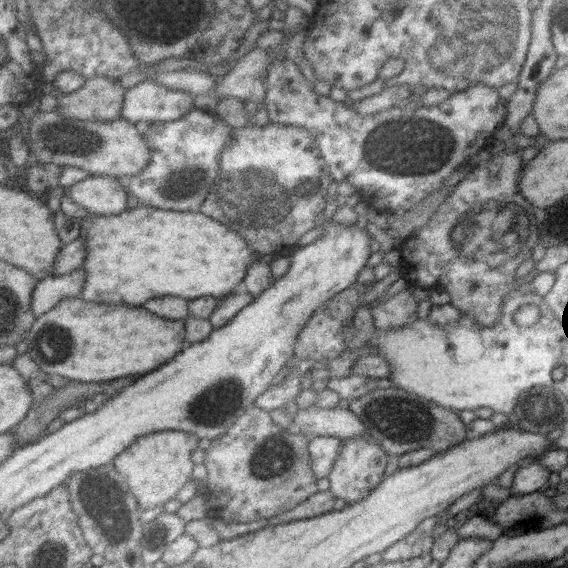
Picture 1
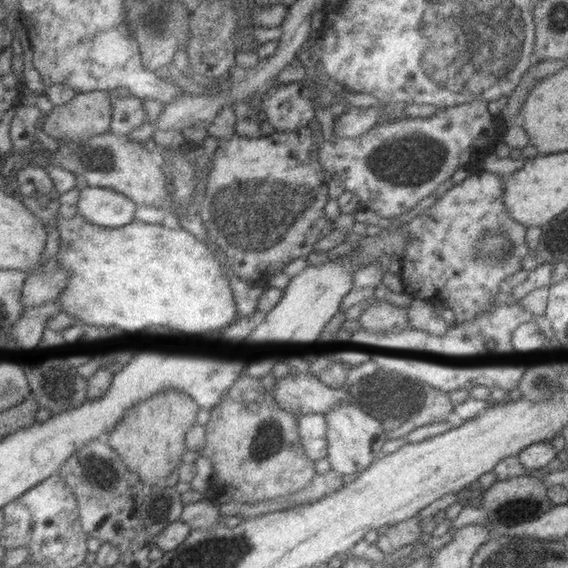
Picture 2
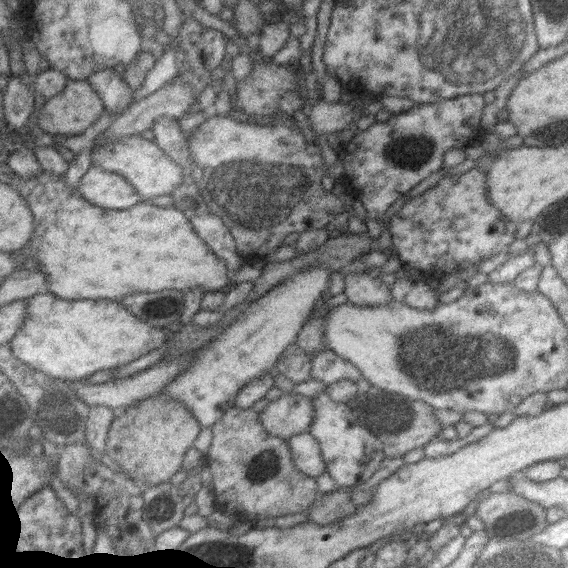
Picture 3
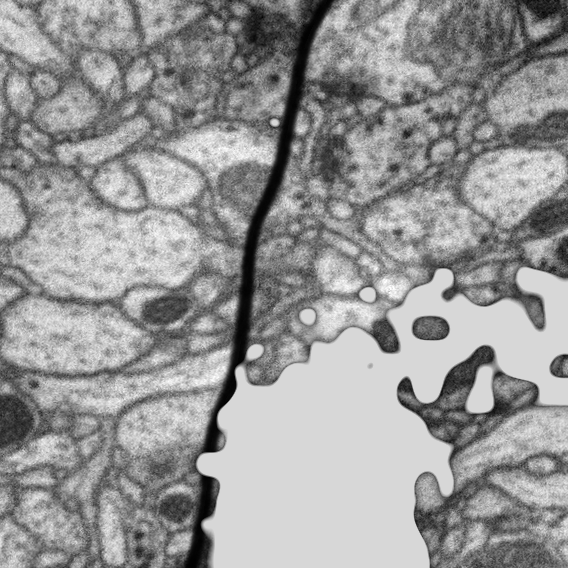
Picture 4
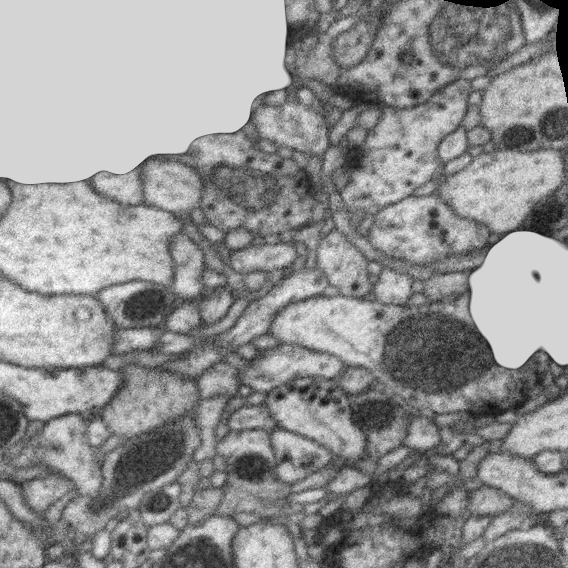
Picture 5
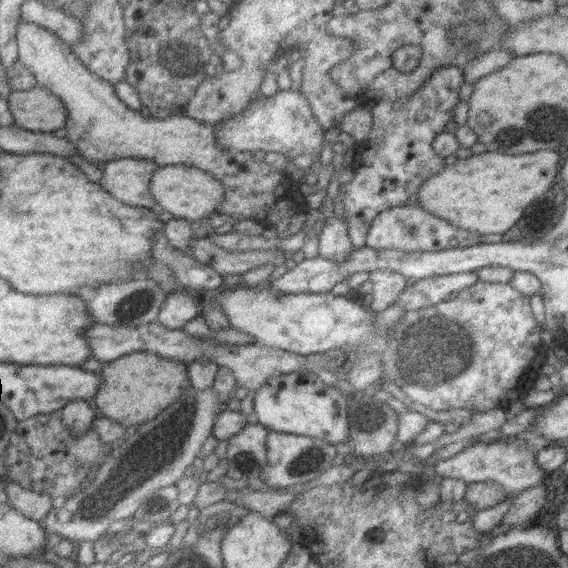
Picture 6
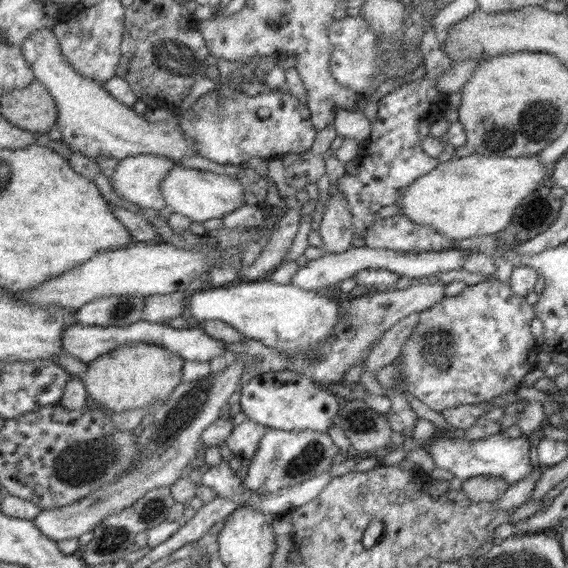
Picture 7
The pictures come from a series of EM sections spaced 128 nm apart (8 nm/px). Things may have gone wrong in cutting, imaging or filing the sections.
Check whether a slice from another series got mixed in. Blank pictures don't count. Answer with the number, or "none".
none

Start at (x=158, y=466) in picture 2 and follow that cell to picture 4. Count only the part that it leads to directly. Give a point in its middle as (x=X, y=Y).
(x=179, y=421)

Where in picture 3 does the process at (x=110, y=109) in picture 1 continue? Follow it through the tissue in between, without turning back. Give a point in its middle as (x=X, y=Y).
(x=71, y=112)

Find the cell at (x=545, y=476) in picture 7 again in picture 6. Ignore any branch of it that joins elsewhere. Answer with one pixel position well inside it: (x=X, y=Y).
(x=526, y=504)

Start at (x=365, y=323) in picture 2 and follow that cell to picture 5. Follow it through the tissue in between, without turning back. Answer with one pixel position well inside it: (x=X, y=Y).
(x=345, y=268)

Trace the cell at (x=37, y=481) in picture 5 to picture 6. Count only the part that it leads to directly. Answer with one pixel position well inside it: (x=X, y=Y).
(x=33, y=505)

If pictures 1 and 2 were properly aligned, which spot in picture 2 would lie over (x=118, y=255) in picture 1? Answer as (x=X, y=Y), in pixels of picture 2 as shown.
(x=119, y=276)

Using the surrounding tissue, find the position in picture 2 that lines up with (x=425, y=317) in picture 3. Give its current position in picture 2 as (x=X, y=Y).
(x=426, y=335)

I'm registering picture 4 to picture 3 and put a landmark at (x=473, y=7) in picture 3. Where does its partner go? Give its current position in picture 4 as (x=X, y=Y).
(x=463, y=4)

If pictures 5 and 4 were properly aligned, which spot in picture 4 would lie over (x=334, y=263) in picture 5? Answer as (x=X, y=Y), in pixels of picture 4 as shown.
(x=318, y=259)

